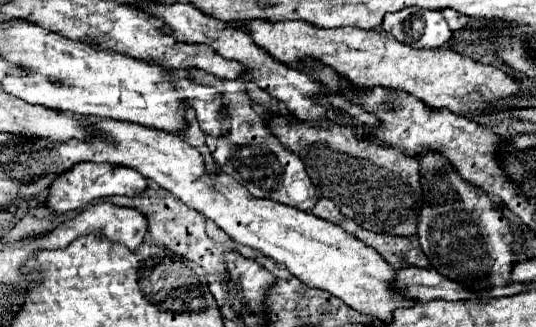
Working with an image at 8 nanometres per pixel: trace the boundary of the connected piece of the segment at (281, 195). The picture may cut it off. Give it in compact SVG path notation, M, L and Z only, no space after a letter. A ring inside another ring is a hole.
M188 69L186 75L196 83L216 87L218 91L222 89L224 95L228 117L222 121L224 123L222 137L206 137L206 145L212 153L214 163L224 173L238 179L238 183L242 183L254 197L264 197L302 211L312 211L320 195L316 193L316 187L312 185L302 159L296 157L290 149L286 149L266 127L262 113L252 109L250 97L244 91L244 79L236 79L236 81L216 79L200 69ZM296 181L302 181L302 187L292 187Z

